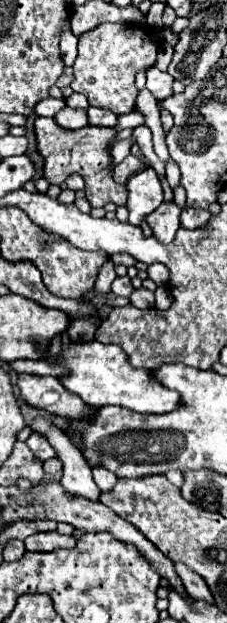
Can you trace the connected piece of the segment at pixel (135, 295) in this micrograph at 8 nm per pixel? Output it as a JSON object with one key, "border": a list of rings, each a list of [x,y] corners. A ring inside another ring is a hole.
{"border":[[[141,287],[141,289],[135,289],[135,291],[131,293],[129,301],[131,301],[135,307],[139,307],[139,309],[147,309],[147,307],[153,307],[153,293],[147,291],[145,287]]]}

